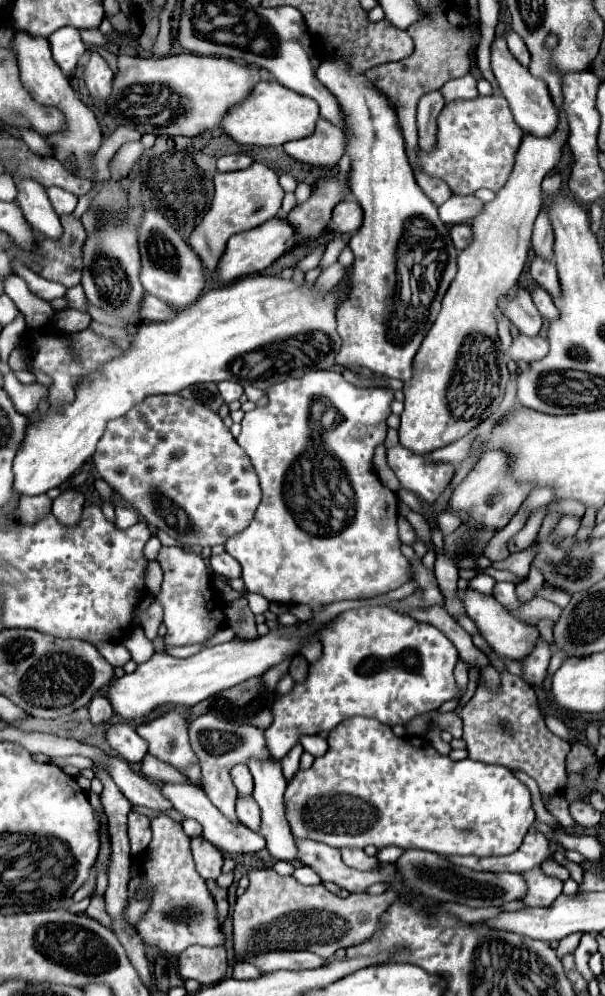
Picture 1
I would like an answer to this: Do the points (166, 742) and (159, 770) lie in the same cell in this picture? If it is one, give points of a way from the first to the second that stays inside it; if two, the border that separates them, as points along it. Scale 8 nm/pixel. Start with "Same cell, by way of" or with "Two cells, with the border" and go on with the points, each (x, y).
Two cells, with the border (148, 752), (160, 761), (165, 761), (172, 765), (172, 767), (175, 767), (184, 777), (189, 779), (189, 782)

